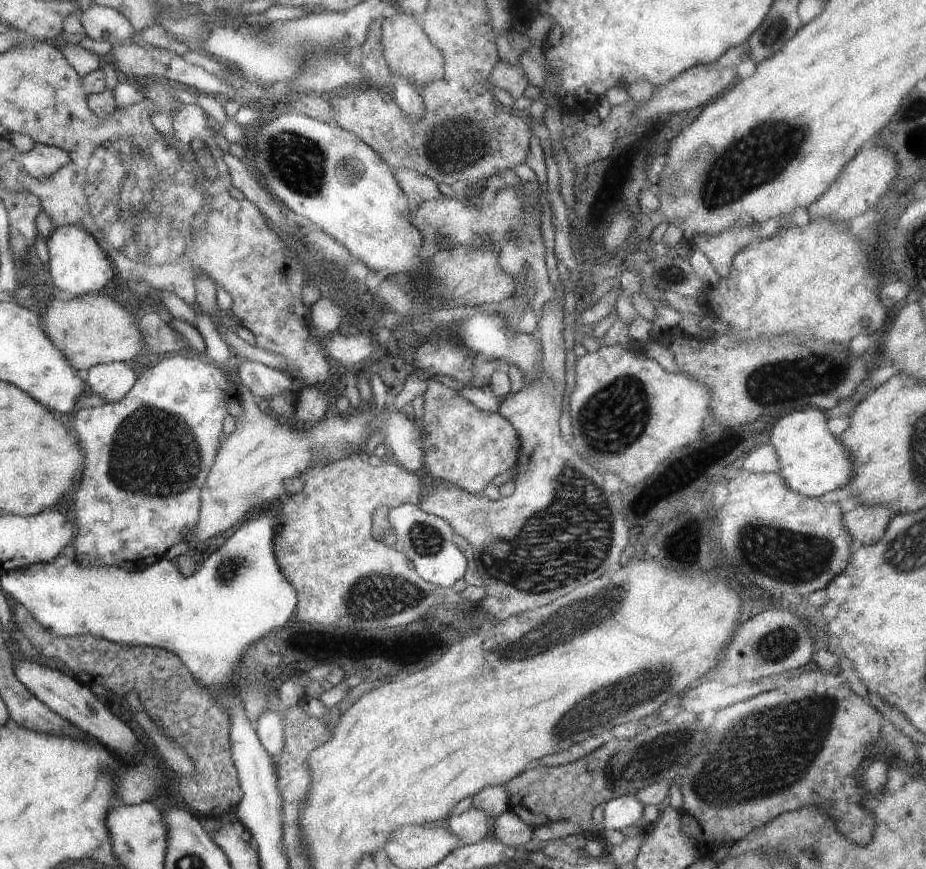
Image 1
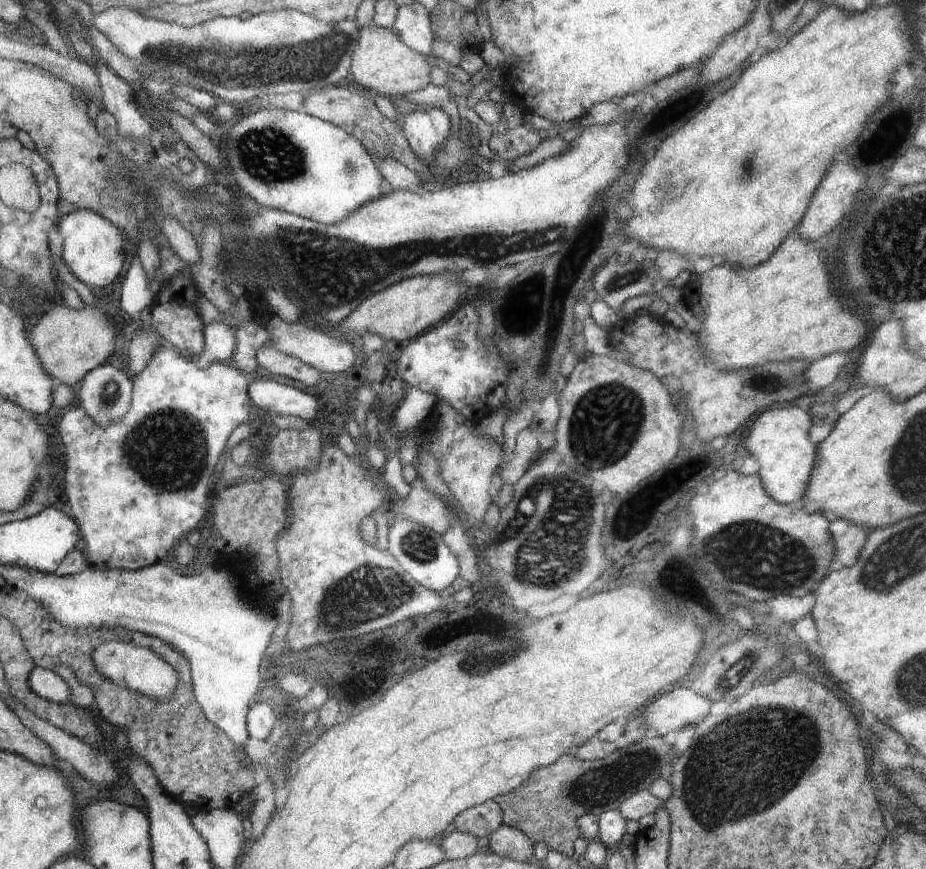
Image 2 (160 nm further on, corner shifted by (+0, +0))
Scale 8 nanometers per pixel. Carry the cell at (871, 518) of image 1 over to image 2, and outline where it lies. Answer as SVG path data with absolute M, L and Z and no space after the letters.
M842 519L829 521L829 533L834 554L829 573L851 567L857 561L868 532L870 531L865 527L858 527L854 523Z

